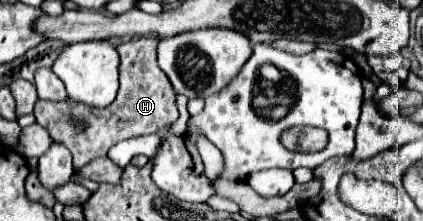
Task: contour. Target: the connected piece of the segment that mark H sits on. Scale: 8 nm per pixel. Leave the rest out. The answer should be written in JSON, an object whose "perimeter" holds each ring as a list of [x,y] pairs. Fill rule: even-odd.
{"perimeter":[[[141,37],[141,39],[125,41],[117,47],[121,57],[121,65],[119,65],[121,85],[119,85],[117,99],[105,109],[87,107],[71,99],[59,103],[51,103],[51,101],[35,103],[33,115],[37,123],[45,127],[57,143],[69,147],[75,169],[87,165],[97,157],[105,157],[115,143],[131,137],[153,135],[165,129],[167,125],[171,125],[179,117],[171,81],[167,79],[165,71],[157,67],[157,43],[159,39],[155,37]]]}

